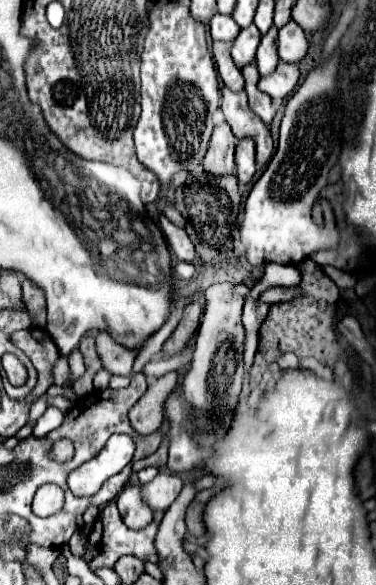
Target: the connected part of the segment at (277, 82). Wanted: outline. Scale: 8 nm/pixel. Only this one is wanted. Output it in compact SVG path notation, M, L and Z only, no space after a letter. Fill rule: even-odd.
M280 61L278 69L270 77L260 79L258 87L260 87L260 91L268 93L272 99L286 99L294 91L298 77L300 77L298 65L290 65L290 63Z

